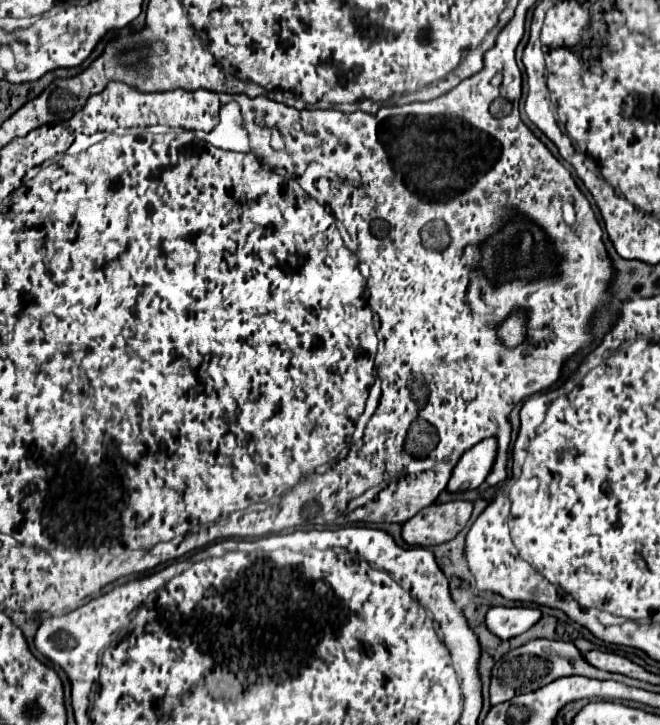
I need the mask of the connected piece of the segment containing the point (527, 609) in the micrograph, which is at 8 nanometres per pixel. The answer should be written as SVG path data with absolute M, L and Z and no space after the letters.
M494 606L486 614L486 624L502 640L510 640L542 618L542 612L532 606Z

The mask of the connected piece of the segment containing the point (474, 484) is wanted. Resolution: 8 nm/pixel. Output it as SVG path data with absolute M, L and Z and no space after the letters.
M494 436L470 448L452 470L448 490L456 492L478 488L492 470L492 464L496 462L496 452L498 452L498 440Z

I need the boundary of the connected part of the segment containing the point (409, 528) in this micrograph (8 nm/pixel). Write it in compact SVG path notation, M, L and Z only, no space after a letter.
M452 500L446 504L432 504L420 510L402 526L402 536L408 544L436 546L452 540L470 520L474 504L468 500Z

